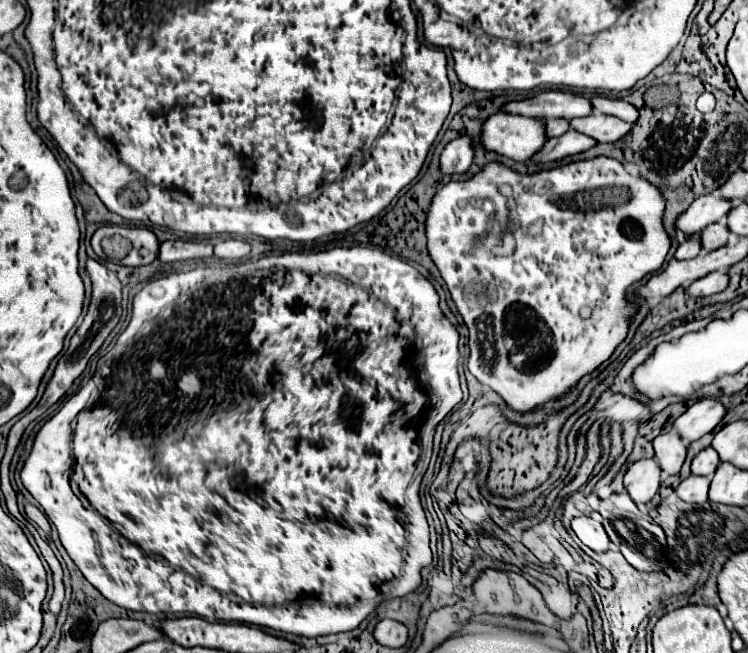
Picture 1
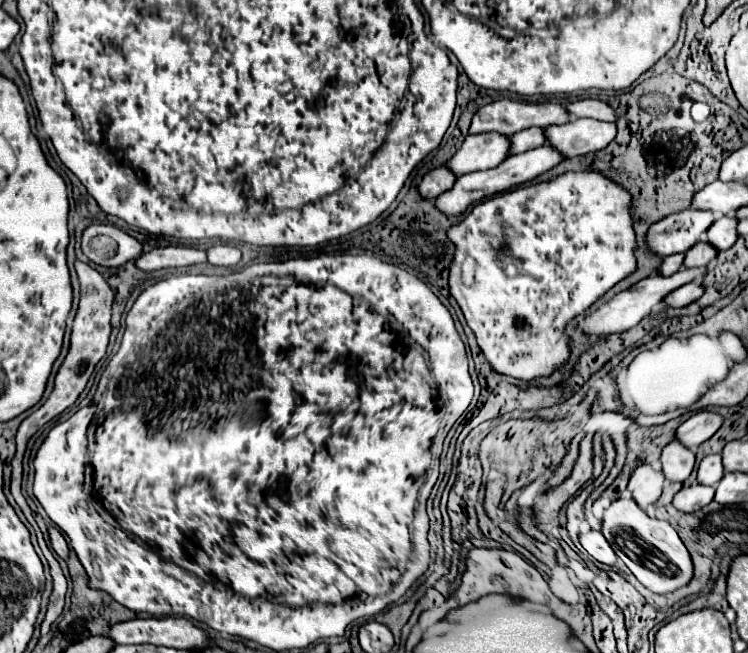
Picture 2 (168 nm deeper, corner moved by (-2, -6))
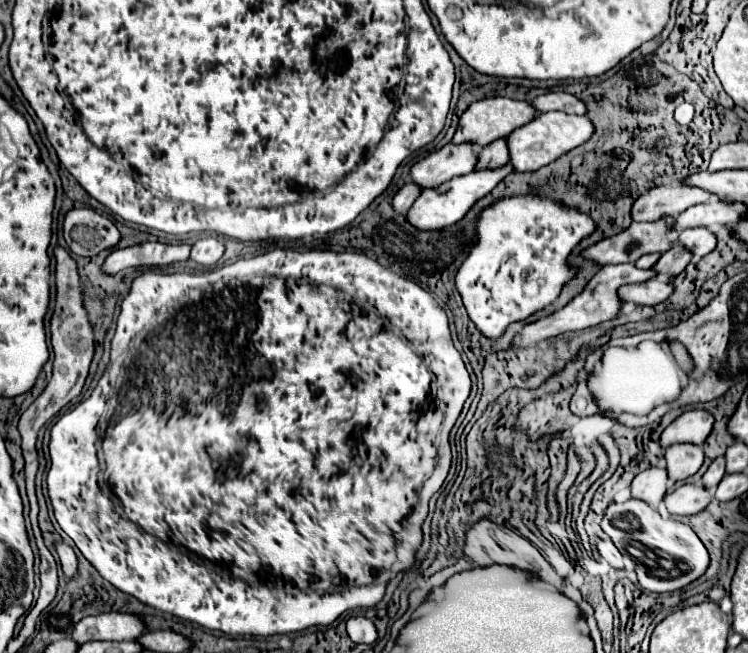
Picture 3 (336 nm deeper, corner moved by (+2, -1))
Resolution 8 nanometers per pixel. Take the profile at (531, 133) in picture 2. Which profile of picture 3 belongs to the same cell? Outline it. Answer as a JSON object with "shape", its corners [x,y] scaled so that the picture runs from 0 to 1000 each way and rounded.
{"shape":[[[664,213],[654,222],[648,222],[640,234],[640,250],[638,250],[638,259],[664,259],[670,253],[675,253],[680,247],[680,225],[678,225],[678,216],[672,213]]]}

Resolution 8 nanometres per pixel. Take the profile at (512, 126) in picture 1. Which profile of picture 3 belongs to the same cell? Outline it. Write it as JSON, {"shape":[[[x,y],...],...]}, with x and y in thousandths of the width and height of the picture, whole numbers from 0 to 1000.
{"shape":[[[600,219],[560,250],[552,253],[549,271],[557,283],[568,286],[584,286],[603,271],[630,265],[640,247],[640,225],[627,222],[627,219]]]}

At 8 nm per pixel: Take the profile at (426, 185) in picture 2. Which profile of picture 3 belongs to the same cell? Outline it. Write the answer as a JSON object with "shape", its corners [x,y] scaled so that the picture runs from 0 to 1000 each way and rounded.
{"shape":[[[552,277],[541,280],[541,283],[533,289],[533,296],[525,302],[525,317],[528,317],[528,323],[544,326],[560,299],[563,299],[563,286],[560,286],[557,280],[552,280]]]}

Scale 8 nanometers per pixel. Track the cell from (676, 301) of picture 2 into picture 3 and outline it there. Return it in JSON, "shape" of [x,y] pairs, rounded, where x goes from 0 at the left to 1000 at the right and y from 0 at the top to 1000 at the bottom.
{"shape":[[[878,421],[873,430],[830,440],[830,458],[852,467],[878,467],[900,452],[900,430],[894,421]]]}

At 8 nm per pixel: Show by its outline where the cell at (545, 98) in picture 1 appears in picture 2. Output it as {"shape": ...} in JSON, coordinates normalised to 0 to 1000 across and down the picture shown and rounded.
{"shape":[[[664,153],[651,162],[643,162],[627,193],[627,205],[664,202],[683,208],[710,193],[737,193],[753,190],[761,184],[758,168],[745,156],[691,156],[691,153]]]}

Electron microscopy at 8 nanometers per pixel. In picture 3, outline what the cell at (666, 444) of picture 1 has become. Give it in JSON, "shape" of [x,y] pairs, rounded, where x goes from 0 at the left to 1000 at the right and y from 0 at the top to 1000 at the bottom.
{"shape":[[[921,678],[894,681],[889,685],[889,706],[892,706],[892,727],[894,737],[913,737],[934,721],[940,712],[940,688]]]}

